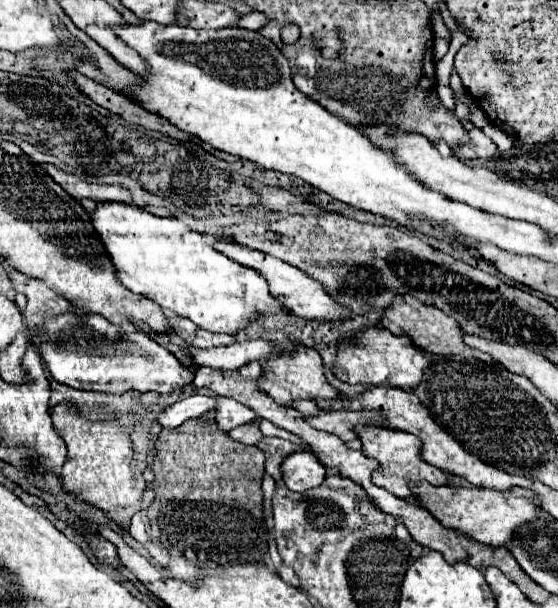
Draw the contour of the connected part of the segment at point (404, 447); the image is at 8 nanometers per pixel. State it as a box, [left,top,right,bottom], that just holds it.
[355,425,451,499]

